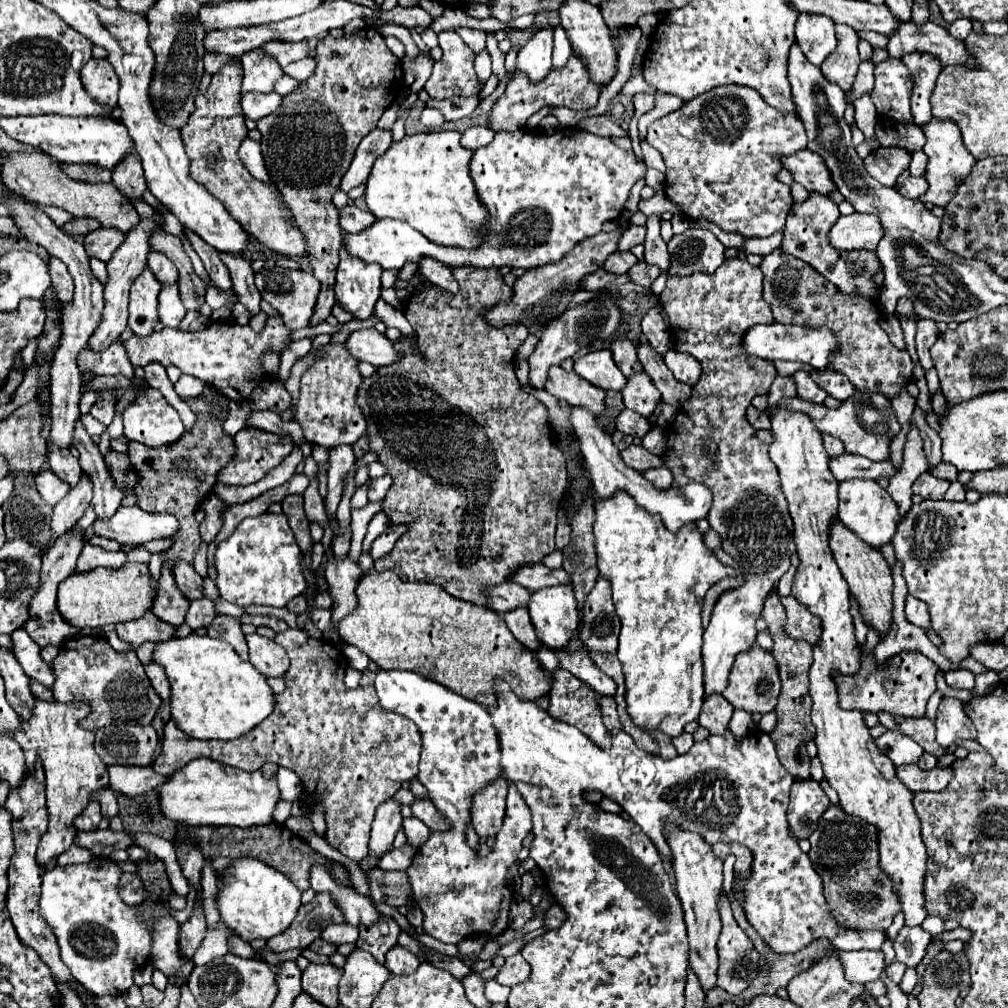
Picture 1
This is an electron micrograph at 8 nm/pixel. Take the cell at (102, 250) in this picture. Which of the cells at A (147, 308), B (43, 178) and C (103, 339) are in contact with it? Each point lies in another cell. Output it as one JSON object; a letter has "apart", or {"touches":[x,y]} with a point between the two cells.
{"A":"apart","B":{"touches":[114,228]},"C":{"touches":[116,249]}}

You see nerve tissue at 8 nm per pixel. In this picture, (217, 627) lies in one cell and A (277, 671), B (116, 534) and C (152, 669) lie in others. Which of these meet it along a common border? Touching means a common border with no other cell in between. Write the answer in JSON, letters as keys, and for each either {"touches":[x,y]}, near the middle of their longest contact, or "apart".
{"A":{"touches":[247,648]},"B":"apart","C":"apart"}

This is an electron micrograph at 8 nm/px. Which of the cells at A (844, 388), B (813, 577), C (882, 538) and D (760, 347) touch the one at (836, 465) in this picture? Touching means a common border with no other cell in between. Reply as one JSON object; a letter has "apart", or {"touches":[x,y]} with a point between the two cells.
{"A":"apart","B":{"touches":[832,472]},"C":{"touches":[859,477]},"D":"apart"}

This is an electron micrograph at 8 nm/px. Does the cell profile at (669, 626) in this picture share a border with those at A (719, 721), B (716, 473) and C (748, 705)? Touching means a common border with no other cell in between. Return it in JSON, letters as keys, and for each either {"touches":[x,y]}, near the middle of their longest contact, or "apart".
{"A":{"touches":[700,708]},"B":{"touches":[702,661]},"C":"apart"}

